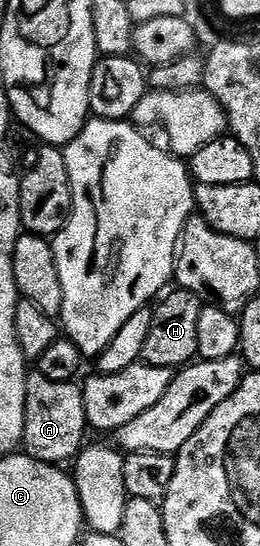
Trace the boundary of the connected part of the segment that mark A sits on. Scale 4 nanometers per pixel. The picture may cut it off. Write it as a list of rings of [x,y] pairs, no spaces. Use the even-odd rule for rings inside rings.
[[[36,370],[30,371],[25,377],[27,382],[27,398],[25,399],[25,439],[24,451],[31,458],[42,460],[48,464],[64,465],[64,460],[72,461],[86,443],[85,432],[89,428],[87,414],[83,410],[83,394],[81,384],[77,382],[51,382],[51,378],[43,378]]]

